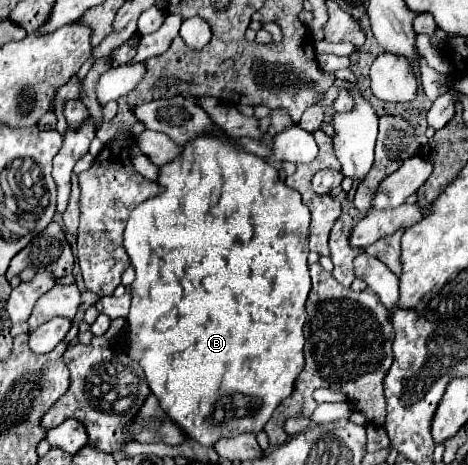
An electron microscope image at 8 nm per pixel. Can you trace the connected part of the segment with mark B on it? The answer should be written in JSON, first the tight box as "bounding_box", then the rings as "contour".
{"bounding_box":[125,134,311,446],"contour":[[[201,134],[193,138],[193,142],[187,142],[183,146],[183,152],[159,168],[159,178],[163,192],[155,198],[145,200],[139,204],[125,226],[125,252],[131,260],[131,266],[135,268],[135,280],[131,284],[131,312],[127,316],[129,324],[129,356],[135,358],[141,368],[145,370],[145,378],[151,386],[151,392],[159,398],[161,408],[167,412],[167,416],[183,428],[183,432],[197,440],[203,446],[213,446],[221,438],[233,438],[243,432],[257,434],[263,430],[265,422],[271,418],[273,410],[279,406],[283,398],[287,398],[293,392],[293,382],[297,374],[303,368],[303,324],[305,324],[305,302],[307,294],[311,290],[311,280],[307,272],[307,254],[309,254],[309,222],[311,212],[303,204],[301,194],[297,190],[291,190],[281,178],[275,166],[261,160],[255,154],[245,152],[239,144],[233,144],[233,140],[225,134]]]}

